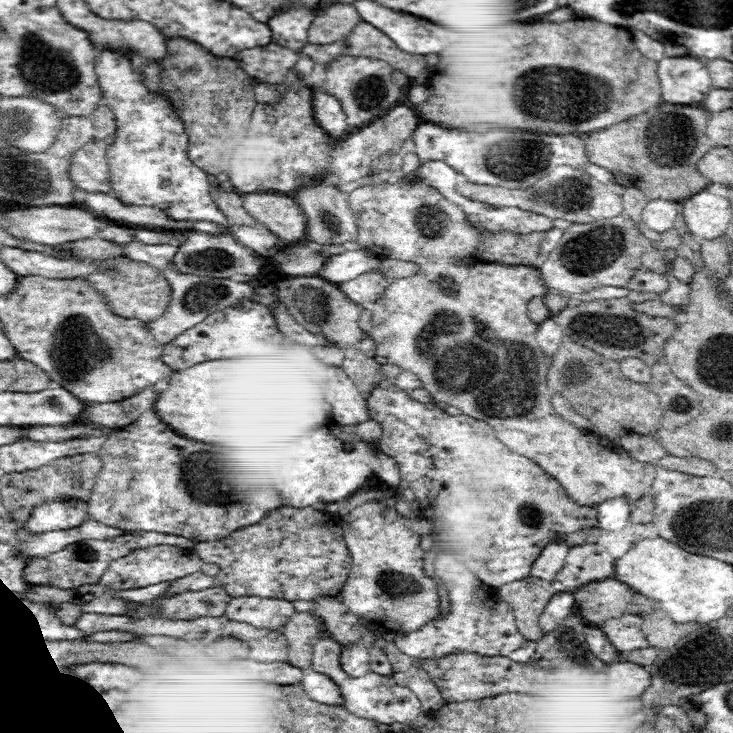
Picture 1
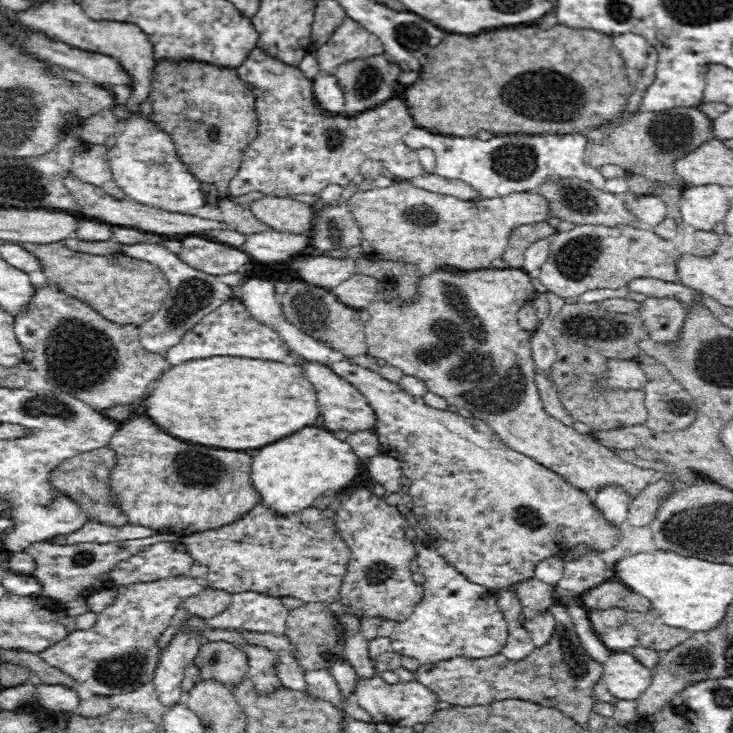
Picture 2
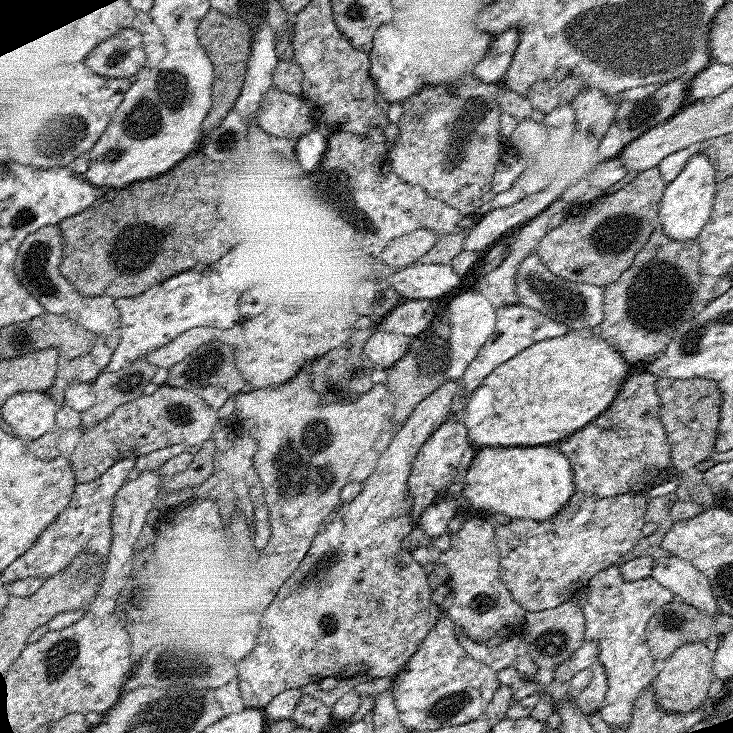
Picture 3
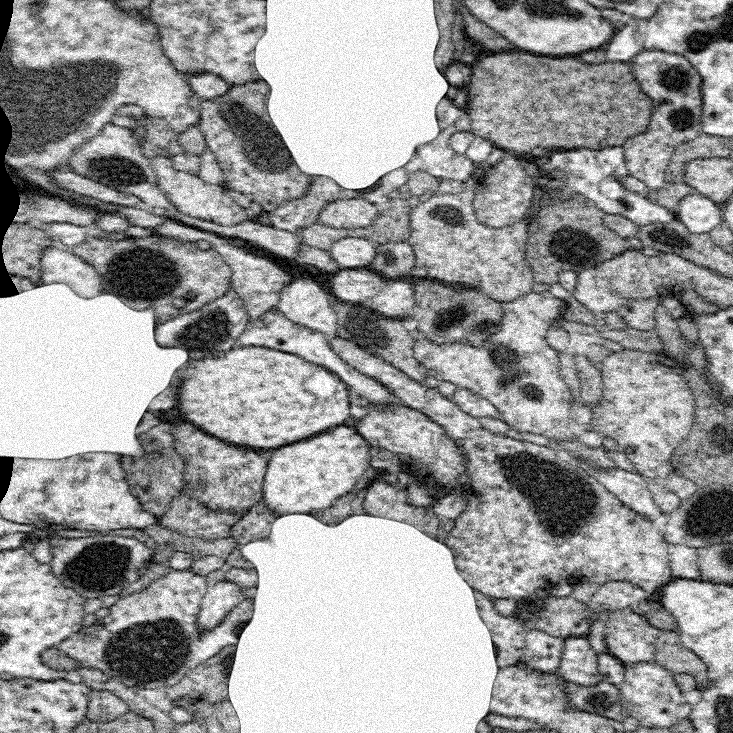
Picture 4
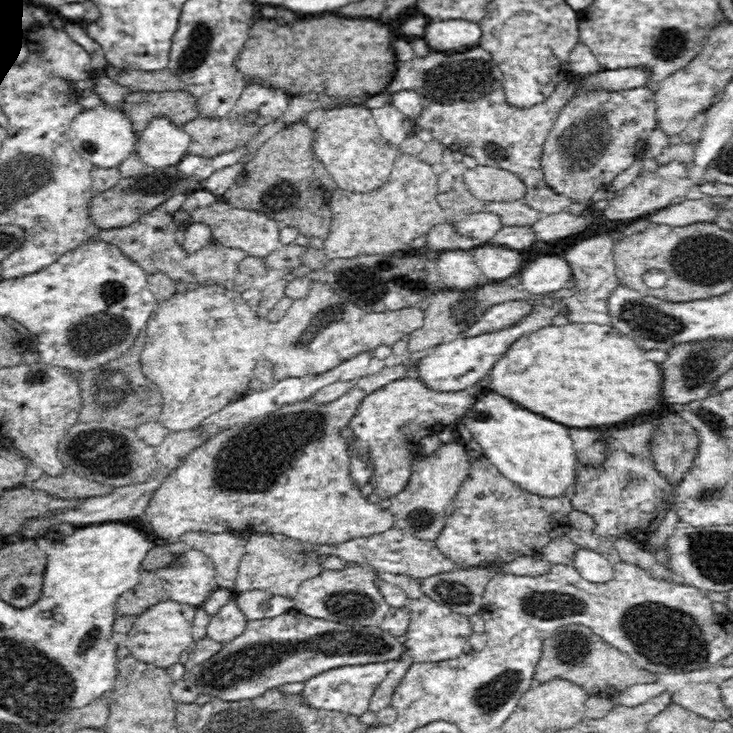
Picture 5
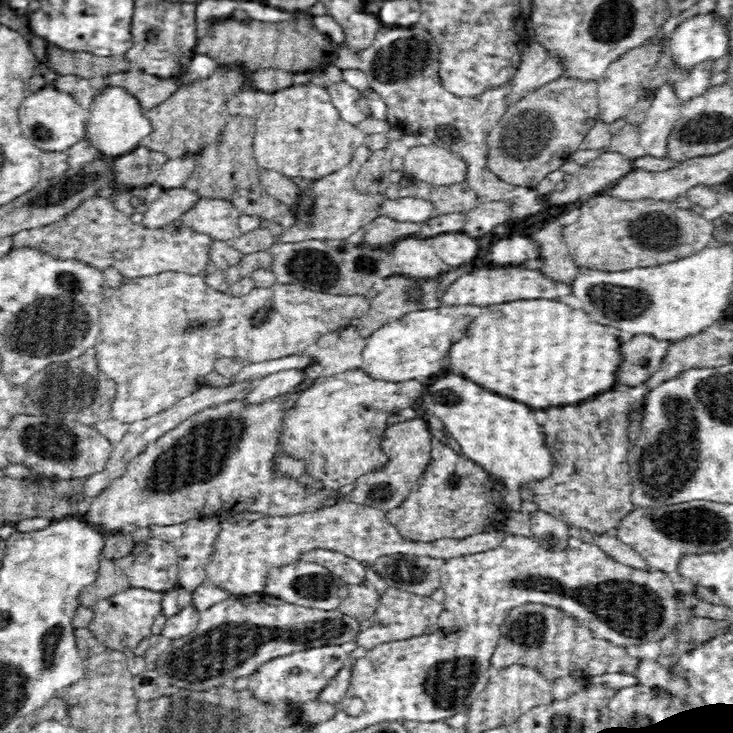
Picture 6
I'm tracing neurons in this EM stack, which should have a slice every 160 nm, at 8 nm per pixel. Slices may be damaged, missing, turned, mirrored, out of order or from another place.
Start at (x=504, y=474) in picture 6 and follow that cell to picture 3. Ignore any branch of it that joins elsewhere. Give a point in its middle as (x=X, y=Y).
(x=535, y=483)

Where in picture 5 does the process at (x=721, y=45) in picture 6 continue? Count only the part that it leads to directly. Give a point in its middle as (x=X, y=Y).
(x=722, y=118)

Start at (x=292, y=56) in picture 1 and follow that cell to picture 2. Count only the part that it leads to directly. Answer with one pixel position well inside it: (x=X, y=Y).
(x=298, y=149)

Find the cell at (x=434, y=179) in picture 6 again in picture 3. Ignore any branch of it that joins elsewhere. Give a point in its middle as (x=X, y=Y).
(x=405, y=250)

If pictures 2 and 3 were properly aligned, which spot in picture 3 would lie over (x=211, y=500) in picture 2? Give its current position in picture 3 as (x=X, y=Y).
(x=600, y=476)

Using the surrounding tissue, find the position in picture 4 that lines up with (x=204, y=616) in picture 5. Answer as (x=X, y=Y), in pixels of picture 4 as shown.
(x=605, y=670)

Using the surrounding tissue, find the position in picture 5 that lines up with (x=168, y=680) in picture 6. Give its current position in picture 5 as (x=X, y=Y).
(x=208, y=692)

